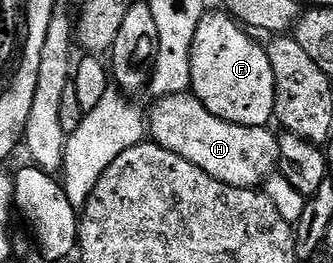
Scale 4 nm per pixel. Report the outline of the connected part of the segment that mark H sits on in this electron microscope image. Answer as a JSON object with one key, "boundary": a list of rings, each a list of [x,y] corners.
{"boundary":[[[192,92],[180,93],[171,98],[158,98],[153,104],[155,105],[151,109],[151,117],[149,121],[147,119],[152,140],[165,150],[175,151],[188,162],[195,162],[200,170],[206,171],[213,179],[240,189],[250,189],[258,188],[276,172],[280,164],[278,136],[272,134],[268,126],[249,128],[246,125],[221,120],[207,111]]]}

